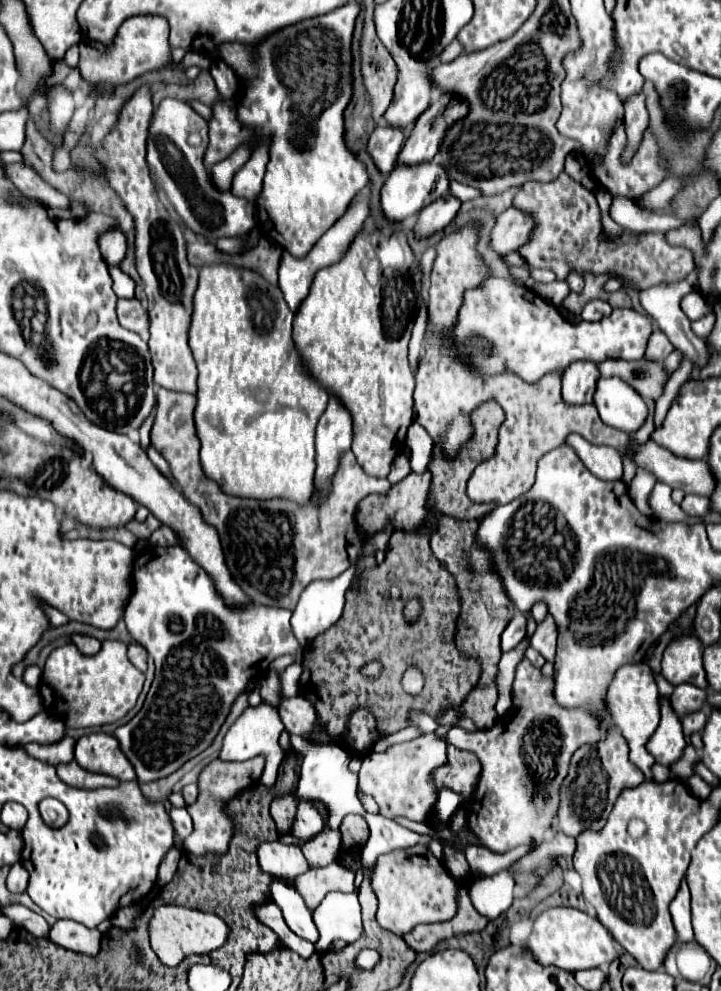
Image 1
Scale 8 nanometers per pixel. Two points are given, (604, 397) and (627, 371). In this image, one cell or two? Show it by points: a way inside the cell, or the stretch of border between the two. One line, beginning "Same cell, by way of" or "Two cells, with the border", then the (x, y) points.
Two cells, with the border (601, 377), (619, 377), (620, 379), (622, 379), (622, 381), (628, 383), (630, 387), (633, 387), (645, 399), (645, 402), (649, 404)

